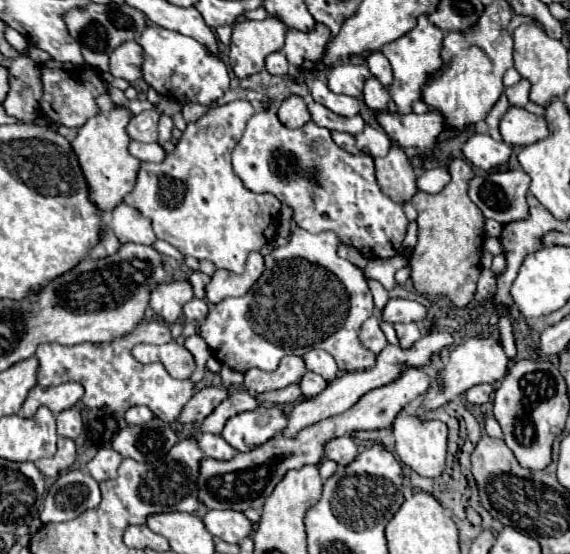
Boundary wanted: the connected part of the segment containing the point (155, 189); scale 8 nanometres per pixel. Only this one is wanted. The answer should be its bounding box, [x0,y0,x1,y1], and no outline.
[125,100,281,274]

